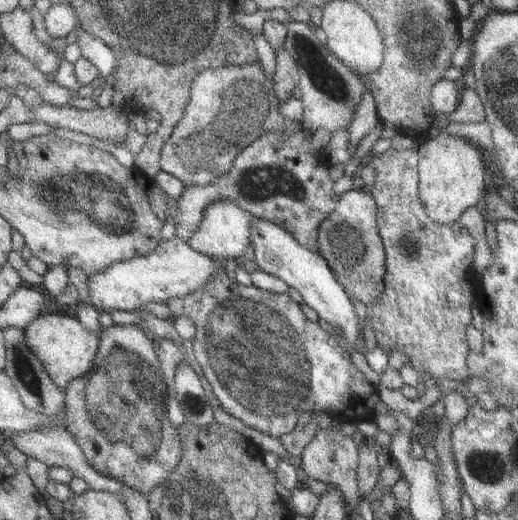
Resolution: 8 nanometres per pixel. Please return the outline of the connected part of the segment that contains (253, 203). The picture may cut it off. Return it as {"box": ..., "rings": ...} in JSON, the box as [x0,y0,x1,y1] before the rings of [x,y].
{"box":[175,130,337,254],"rings":[[[283,130],[265,132],[237,153],[225,176],[207,186],[186,186],[183,196],[177,200],[175,236],[189,242],[203,221],[205,209],[215,201],[229,199],[253,218],[283,227],[301,246],[319,254],[317,227],[332,212],[337,200],[327,165],[323,153],[309,154],[308,139],[302,138],[297,130],[291,136],[283,134]]]}

